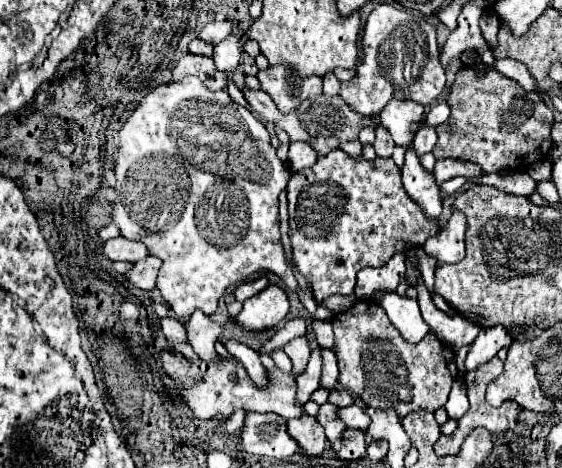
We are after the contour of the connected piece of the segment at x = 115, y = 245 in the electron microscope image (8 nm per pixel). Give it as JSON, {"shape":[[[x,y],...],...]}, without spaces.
{"shape":[[[113,238],[103,242],[103,256],[111,262],[137,262],[139,258],[147,256],[147,250],[143,250],[143,244],[131,242],[127,238]]]}

